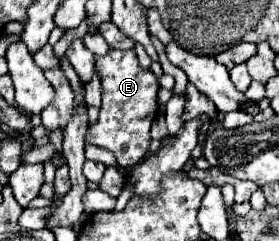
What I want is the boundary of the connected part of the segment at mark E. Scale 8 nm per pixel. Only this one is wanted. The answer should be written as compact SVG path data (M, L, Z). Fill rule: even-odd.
M109 50L107 56L97 56L95 64L101 72L103 102L97 122L93 122L85 134L85 142L111 150L121 168L131 168L145 158L151 144L149 130L159 108L157 78L151 70L139 66L135 50Z

